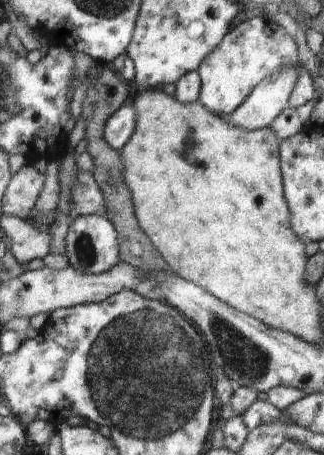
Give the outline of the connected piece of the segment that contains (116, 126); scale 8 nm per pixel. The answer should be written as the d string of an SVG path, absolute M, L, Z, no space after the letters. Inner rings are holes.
M123 104L107 119L102 135L109 143L109 147L121 152L131 141L135 129L137 129L137 111L133 109L133 105Z

